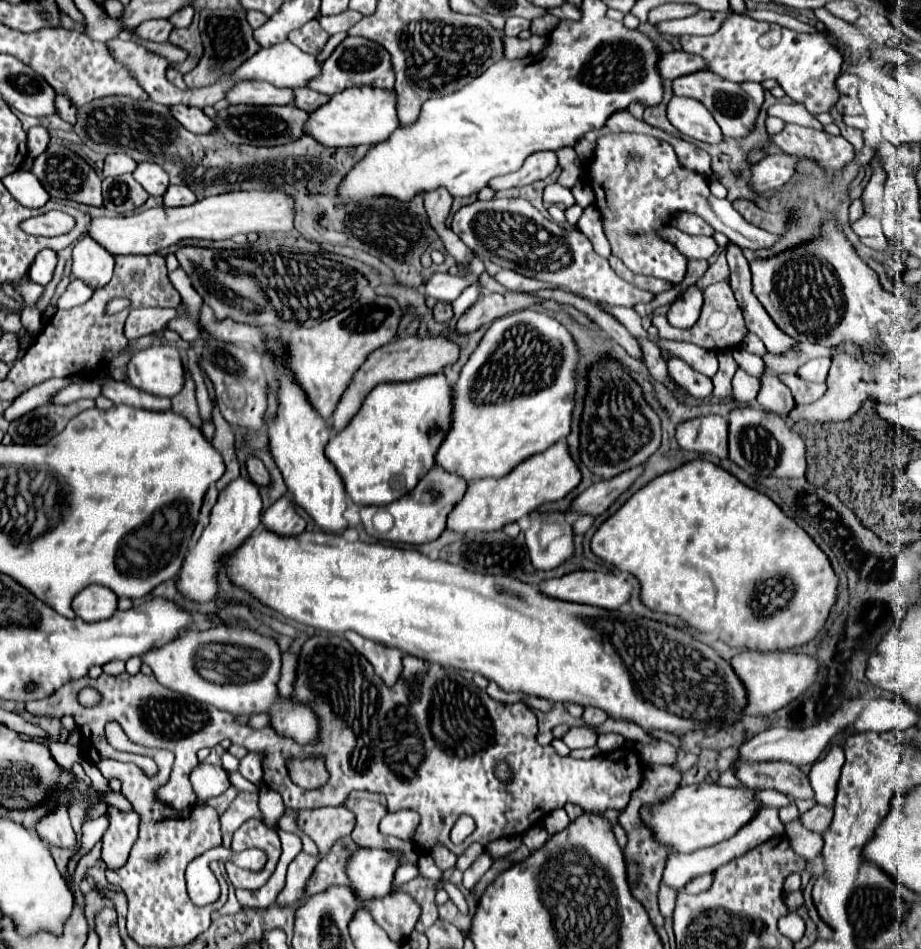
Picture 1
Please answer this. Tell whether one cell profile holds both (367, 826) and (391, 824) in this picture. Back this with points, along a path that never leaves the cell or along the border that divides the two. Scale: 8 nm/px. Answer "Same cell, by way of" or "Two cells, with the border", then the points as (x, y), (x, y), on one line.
Two cells, with the border (388, 813), (379, 824), (380, 831), (383, 834), (396, 836), (397, 838), (400, 838), (402, 841), (407, 841), (411, 844)

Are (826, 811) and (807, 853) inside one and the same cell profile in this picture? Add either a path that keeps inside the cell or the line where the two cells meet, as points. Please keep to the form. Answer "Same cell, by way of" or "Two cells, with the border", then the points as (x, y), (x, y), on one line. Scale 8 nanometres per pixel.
Two cells, with the border (800, 817), (802, 823), (809, 830), (812, 830), (813, 832), (818, 832), (819, 834), (823, 835)

